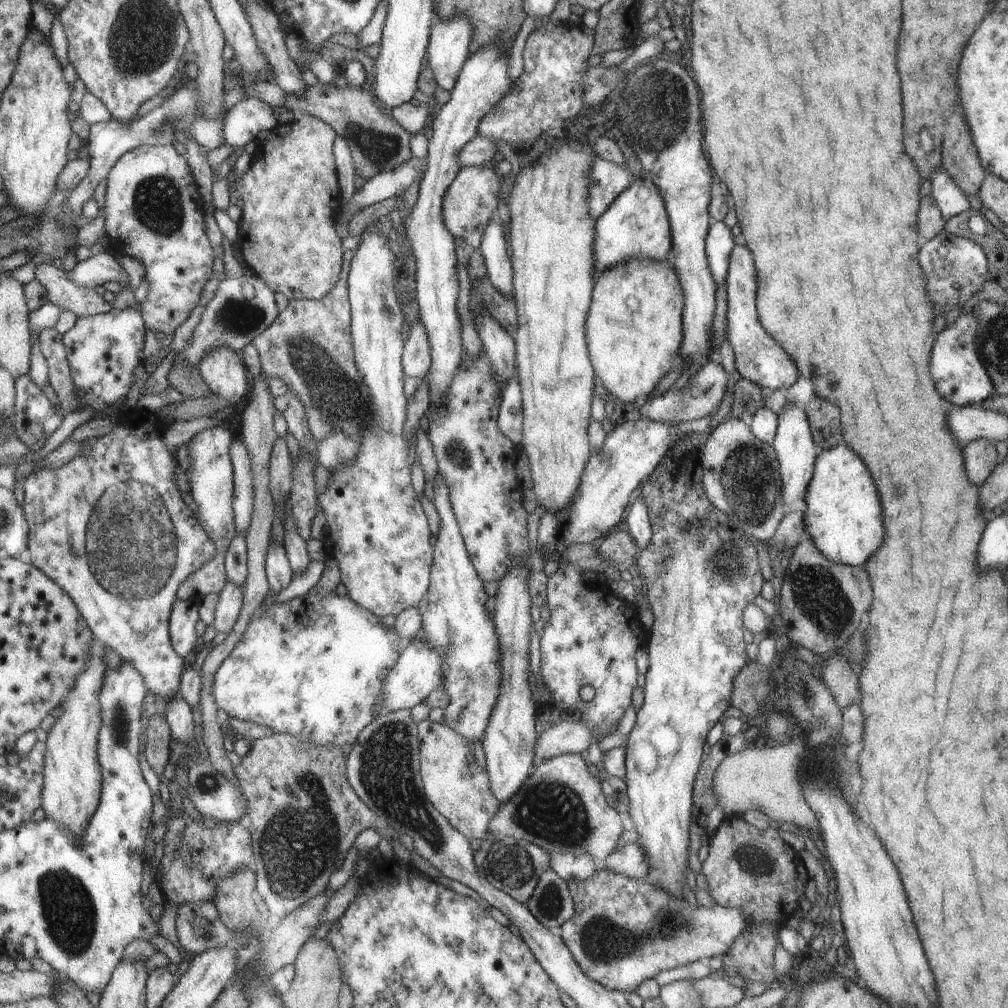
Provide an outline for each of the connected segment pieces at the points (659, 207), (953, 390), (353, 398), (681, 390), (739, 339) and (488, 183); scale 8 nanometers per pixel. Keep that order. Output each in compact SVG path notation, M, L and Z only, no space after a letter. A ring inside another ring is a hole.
M646 177L632 180L630 186L595 219L595 244L592 247L596 252L596 269L601 272L631 258L665 261L673 238L665 209L665 200L655 184Z
M971 311L961 313L939 332L939 340L935 340L935 352L931 352L931 372L935 372L935 384L939 384L939 392L943 392L943 396L947 396L947 400L951 400L951 404L957 406L977 404L995 395L994 384L987 376L975 344L978 331L978 320ZM945 378L947 378L947 388L945 388Z
M353 251L342 253L341 276L327 295L319 300L290 300L286 308L277 313L275 320L250 342L258 354L260 373L265 378L280 378L288 390L298 396L306 412L309 432L316 441L324 440L331 431L341 431L348 437L359 440L374 420L370 390L363 373L356 367L352 348L350 301L346 287L352 254Z
M717 359L707 363L695 376L669 386L663 394L638 404L641 417L675 425L680 420L693 420L711 415L719 406L727 388L727 374Z
M734 245L726 273L726 338L734 352L734 370L738 378L746 378L763 391L790 387L798 379L798 367L782 345L766 332L757 313L757 273L746 246Z
M485 165L463 167L457 171L447 185L441 205L445 228L453 238L462 238L472 249L480 246L483 229L495 215L500 184L499 176Z

